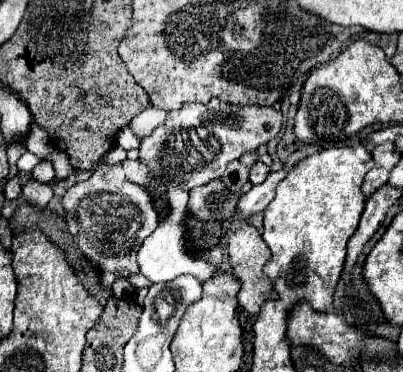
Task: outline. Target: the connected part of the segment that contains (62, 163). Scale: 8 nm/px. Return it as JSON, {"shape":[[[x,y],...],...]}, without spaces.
{"shape":[[[54,150],[52,154],[48,154],[48,160],[54,162],[54,170],[56,170],[56,178],[62,180],[62,178],[68,178],[74,168],[70,166],[70,160],[68,160],[68,154],[62,152],[62,150]]]}

